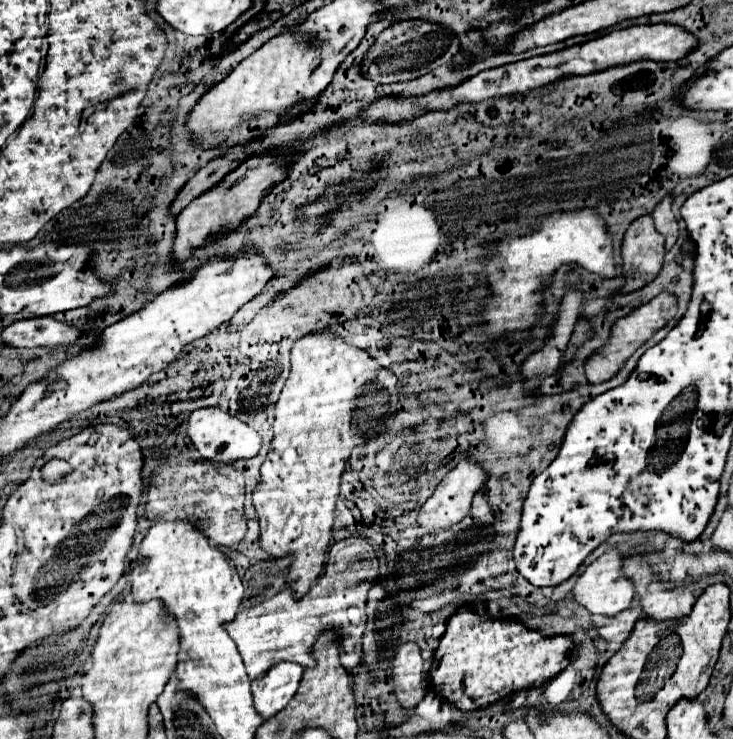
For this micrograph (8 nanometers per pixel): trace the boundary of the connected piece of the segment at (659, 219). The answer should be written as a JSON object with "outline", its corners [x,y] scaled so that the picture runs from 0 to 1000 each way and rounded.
{"outline":[[[907,267],[907,269],[894,280],[894,286],[888,288],[888,294],[894,296],[896,313],[899,313],[902,318],[907,318],[907,323],[910,323],[910,326],[907,326],[907,337],[910,337],[910,340],[921,332],[921,326],[924,326],[924,321],[926,321],[924,294],[918,291],[915,277],[918,277],[918,269],[915,269],[915,267]]]}

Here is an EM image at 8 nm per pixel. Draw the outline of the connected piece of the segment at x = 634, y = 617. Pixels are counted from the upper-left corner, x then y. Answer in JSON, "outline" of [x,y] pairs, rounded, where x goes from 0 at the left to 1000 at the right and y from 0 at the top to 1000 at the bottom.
{"outline":[[[869,819],[855,824],[853,829],[844,829],[831,840],[831,835],[806,832],[806,848],[814,854],[814,862],[831,867],[831,870],[850,870],[861,859],[866,843],[874,838],[874,829],[869,829]]]}

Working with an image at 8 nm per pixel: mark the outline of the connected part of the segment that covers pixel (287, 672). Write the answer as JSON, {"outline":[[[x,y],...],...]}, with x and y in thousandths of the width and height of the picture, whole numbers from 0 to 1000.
{"outline":[[[378,897],[359,919],[342,924],[342,938],[348,949],[348,959],[359,976],[378,968],[392,957],[397,943],[402,940],[408,922],[413,916],[413,903],[405,897]]]}

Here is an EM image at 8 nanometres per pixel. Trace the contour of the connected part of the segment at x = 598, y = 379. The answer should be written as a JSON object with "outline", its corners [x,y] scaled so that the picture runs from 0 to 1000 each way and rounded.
{"outline":[[[899,396],[894,405],[888,405],[885,410],[869,415],[864,424],[858,424],[855,429],[844,432],[836,445],[834,445],[834,459],[831,464],[817,472],[817,478],[812,478],[801,494],[798,494],[798,502],[801,502],[801,513],[804,518],[823,518],[823,516],[831,516],[834,510],[839,510],[844,505],[844,499],[853,494],[853,488],[894,451],[899,448],[902,442],[907,442],[924,424],[924,402],[918,396]]]}

